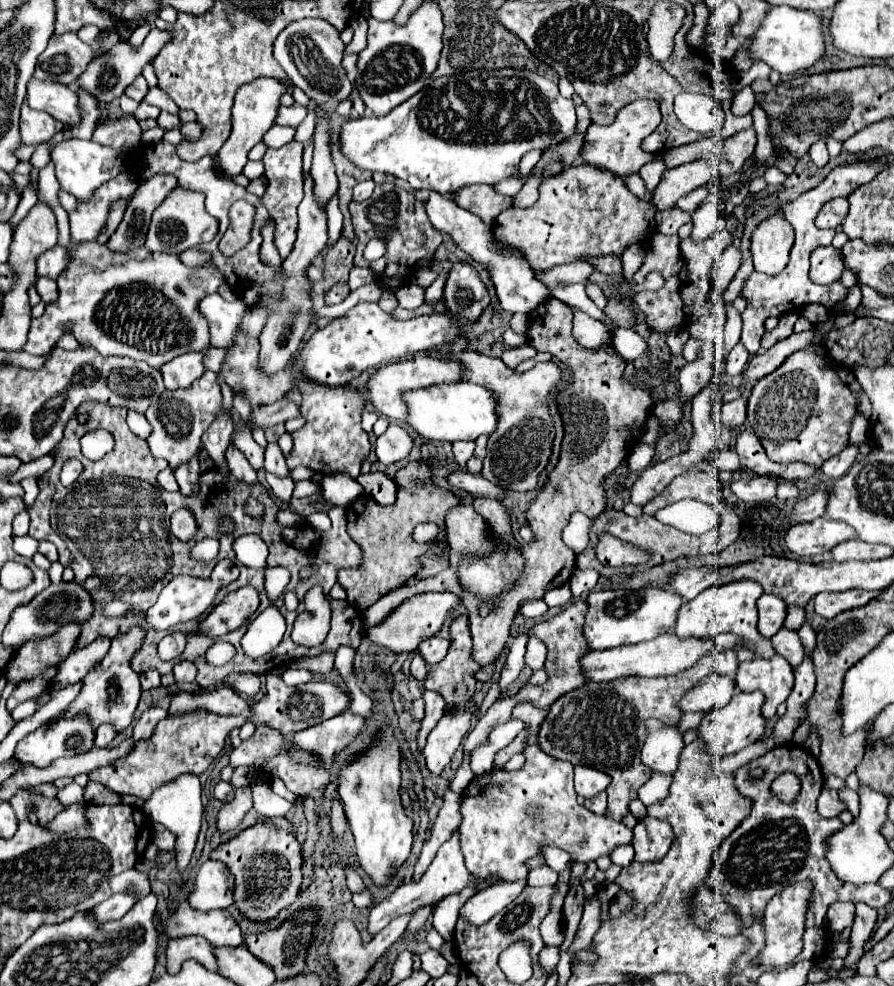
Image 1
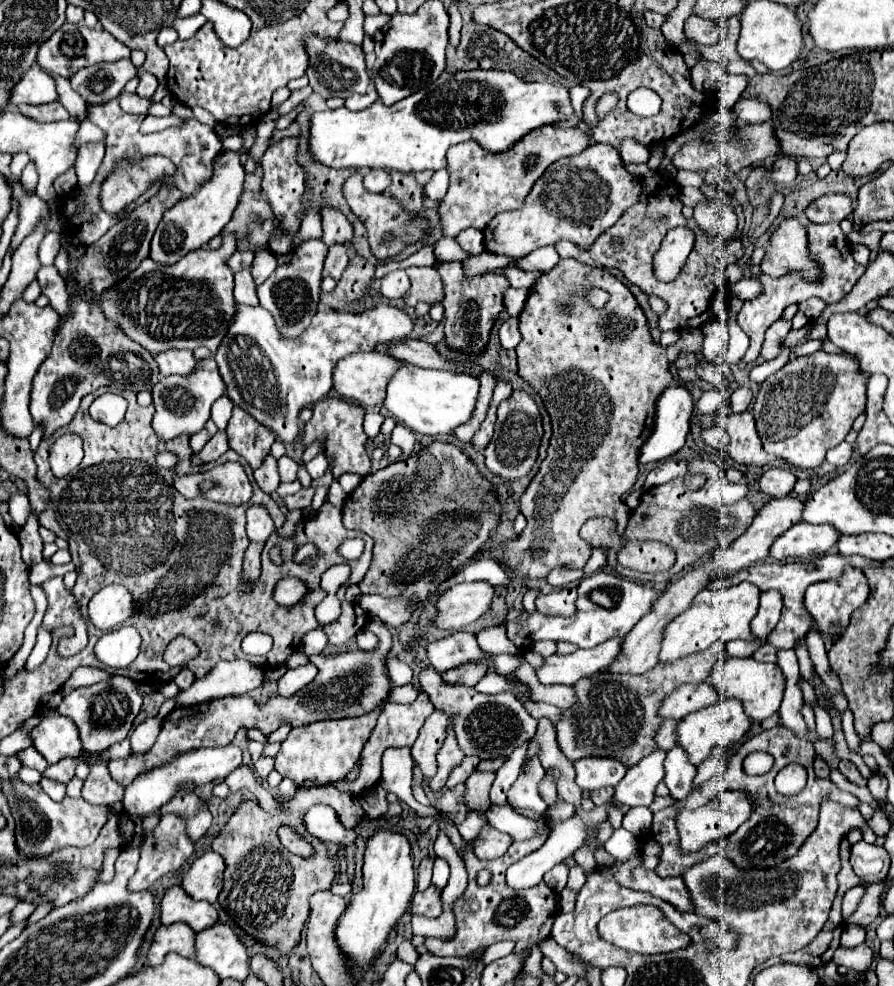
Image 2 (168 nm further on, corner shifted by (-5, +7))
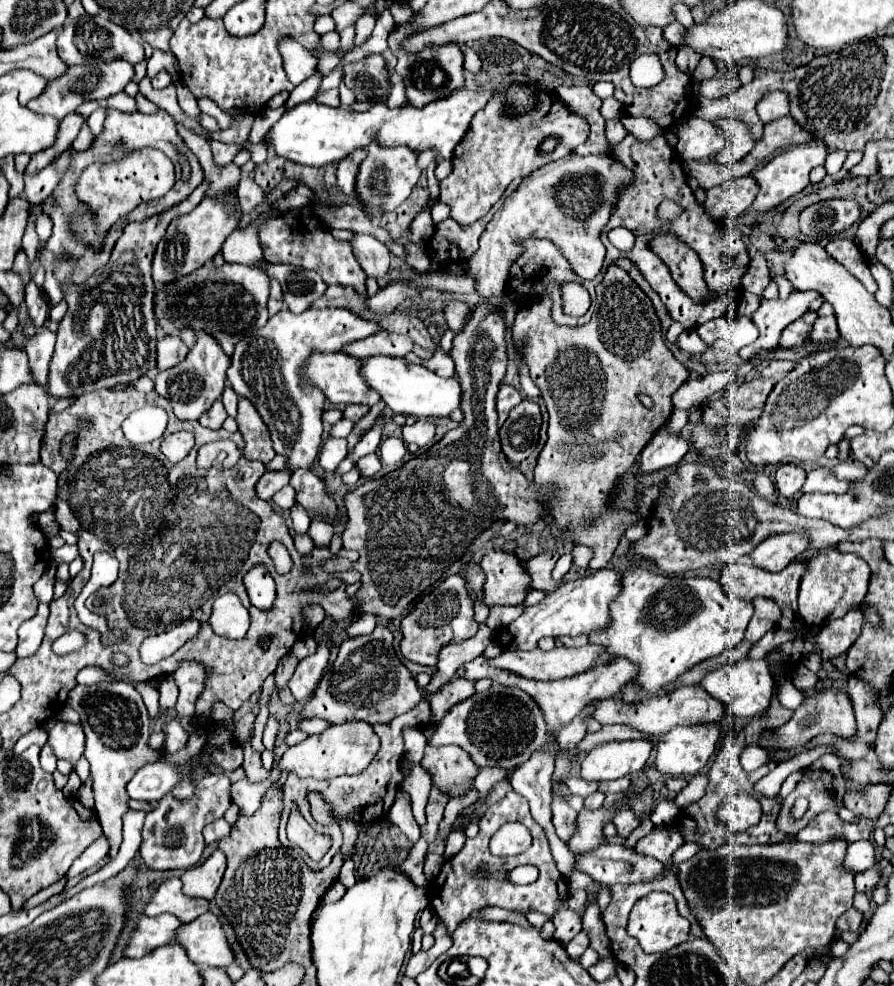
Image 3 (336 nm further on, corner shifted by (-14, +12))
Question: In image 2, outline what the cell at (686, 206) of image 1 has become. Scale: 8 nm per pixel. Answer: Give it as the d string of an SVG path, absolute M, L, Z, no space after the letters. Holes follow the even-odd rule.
M679 170L675 176L675 182L685 188L685 186L695 186L699 188L703 184L703 176L699 172L689 172L689 170Z

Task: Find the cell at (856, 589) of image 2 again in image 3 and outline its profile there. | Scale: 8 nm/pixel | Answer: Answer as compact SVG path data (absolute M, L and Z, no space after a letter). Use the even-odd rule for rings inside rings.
M834 547L820 551L816 557L808 557L806 565L808 571L802 577L798 593L798 611L808 627L814 625L822 627L828 621L844 617L850 609L862 605L870 581L870 567L866 565L866 561L862 561L852 553L836 551Z

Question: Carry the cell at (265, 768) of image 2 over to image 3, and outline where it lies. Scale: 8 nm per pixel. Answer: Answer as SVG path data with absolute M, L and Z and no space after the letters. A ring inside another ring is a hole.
M274 717L268 719L268 725L264 729L264 747L268 750L273 750L276 741L276 733L278 733L278 721Z

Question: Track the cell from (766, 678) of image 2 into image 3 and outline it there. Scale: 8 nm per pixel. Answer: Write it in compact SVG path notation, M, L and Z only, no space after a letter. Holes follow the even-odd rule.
M742 659L740 663L726 664L712 673L708 673L700 685L710 695L720 699L736 717L754 717L754 715L762 715L770 707L776 681L768 669L766 659L760 659L760 661Z

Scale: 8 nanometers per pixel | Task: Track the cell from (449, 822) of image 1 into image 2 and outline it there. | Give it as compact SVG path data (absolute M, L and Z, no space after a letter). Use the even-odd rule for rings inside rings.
M421 860L419 868L417 868L417 890L423 892L429 888L431 884L431 868L433 868L433 860Z

